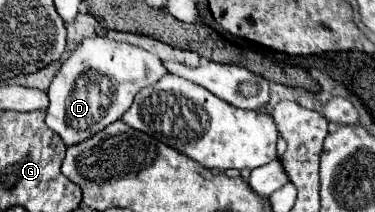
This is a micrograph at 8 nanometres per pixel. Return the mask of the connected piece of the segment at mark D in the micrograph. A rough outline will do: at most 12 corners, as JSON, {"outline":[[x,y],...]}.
{"outline":[[86,38],[48,88],[66,146],[120,120],[168,70],[158,56]]}

